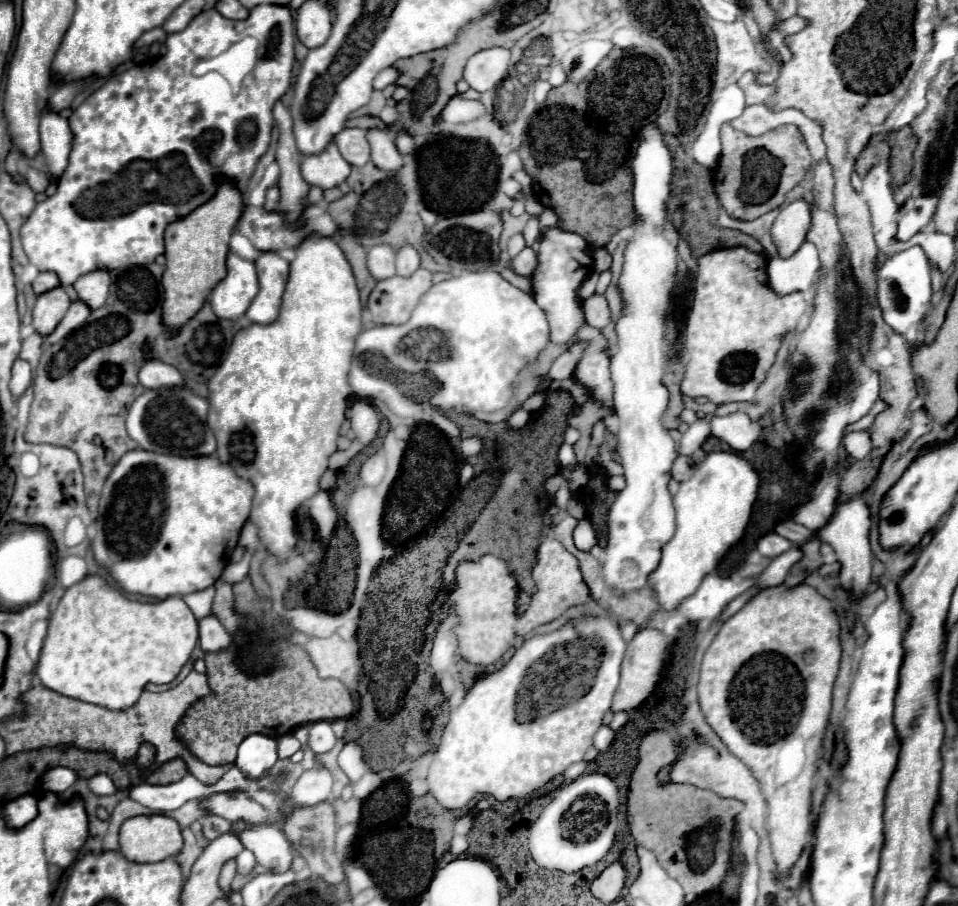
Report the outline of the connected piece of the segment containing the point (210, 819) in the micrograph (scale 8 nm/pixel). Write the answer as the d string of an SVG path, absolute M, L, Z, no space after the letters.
M206 815L202 819L202 833L204 833L204 837L208 841L224 835L226 831L232 831L232 823L230 821L226 821L226 819L218 817L218 815Z

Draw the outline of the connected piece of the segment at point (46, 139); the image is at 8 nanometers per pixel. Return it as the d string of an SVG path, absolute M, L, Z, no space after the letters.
M44 111L40 121L40 141L42 141L42 153L50 167L50 175L58 179L66 169L70 143L72 143L68 119Z

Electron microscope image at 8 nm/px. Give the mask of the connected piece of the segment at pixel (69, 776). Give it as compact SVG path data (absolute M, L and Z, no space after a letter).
M52 767L46 769L40 777L40 787L42 791L52 791L52 793L64 793L72 783L76 781L76 773L66 767Z

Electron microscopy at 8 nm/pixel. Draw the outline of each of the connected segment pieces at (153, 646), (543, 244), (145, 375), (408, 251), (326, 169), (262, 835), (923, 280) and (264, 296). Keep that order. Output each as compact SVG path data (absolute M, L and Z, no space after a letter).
M88 575L66 589L48 619L48 635L38 659L38 679L46 689L108 709L134 705L146 683L170 683L190 659L198 641L198 621L178 595L156 603L124 597L100 575Z
M560 227L546 229L542 233L542 241L538 245L538 267L532 275L532 289L534 301L546 313L552 343L568 343L584 323L584 313L576 291L582 279L590 273L590 267L592 259L586 253L586 241L580 235L562 231Z
M148 359L142 363L138 371L138 381L144 387L174 387L174 385L184 385L182 375L178 373L176 367L162 363L158 359Z
M406 245L398 251L398 255L396 255L396 273L404 275L404 277L412 275L418 269L418 265L420 265L420 255L418 255L416 249Z
M330 143L322 153L304 155L300 163L300 173L308 185L328 189L340 185L348 177L350 163L346 163L338 147Z
M246 827L240 831L240 841L268 871L282 873L290 867L294 853L278 827Z
M910 247L902 253L894 253L884 261L884 265L878 271L878 307L882 309L884 321L896 331L906 333L914 323L924 319L926 307L932 297L930 287L930 263L922 251L922 247Z
M266 251L254 263L258 269L260 289L246 311L246 319L266 325L278 317L282 293L288 281L288 261L274 251Z

